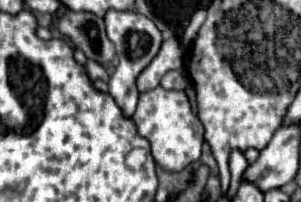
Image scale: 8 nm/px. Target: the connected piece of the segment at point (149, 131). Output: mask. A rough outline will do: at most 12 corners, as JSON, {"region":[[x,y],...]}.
{"region":[[184,92],[140,94],[134,122],[164,170],[200,158],[204,126]]}

